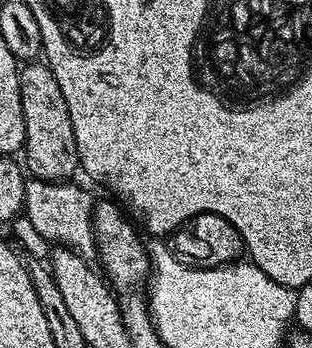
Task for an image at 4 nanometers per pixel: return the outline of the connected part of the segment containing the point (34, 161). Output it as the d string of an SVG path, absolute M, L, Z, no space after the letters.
M30 61L19 70L18 84L20 85L20 105L24 113L24 133L26 134L26 141L24 144L24 158L25 166L28 168L29 174L35 178L42 179L45 183L65 183L75 178L74 174L79 174L80 171L80 156L76 149L76 133L74 132L74 122L72 121L72 113L68 113L68 101L64 101L64 92L60 89L60 81L54 76L53 66L42 64L42 61Z

